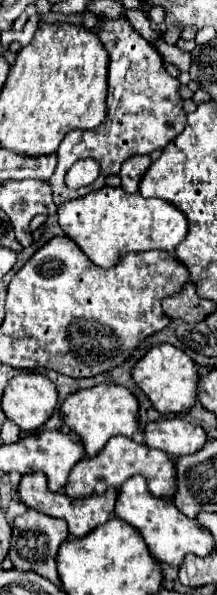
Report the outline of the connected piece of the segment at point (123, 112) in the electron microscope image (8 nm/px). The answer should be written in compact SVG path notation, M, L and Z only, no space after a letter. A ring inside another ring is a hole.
M118 18L112 22L104 22L100 30L94 30L98 38L106 44L106 50L110 54L110 64L108 64L108 110L106 110L106 120L88 132L68 132L64 136L60 148L58 148L58 166L54 174L50 176L48 184L52 188L54 204L60 206L62 202L80 198L92 190L98 190L104 186L104 180L108 174L118 174L120 166L136 154L150 154L156 148L164 148L172 138L176 138L184 130L184 120L186 112L182 110L182 98L178 94L180 82L172 78L164 70L162 56L158 50L144 40L130 24L126 18ZM82 158L94 158L102 172L100 176L78 190L70 190L64 184L64 174L68 168Z

